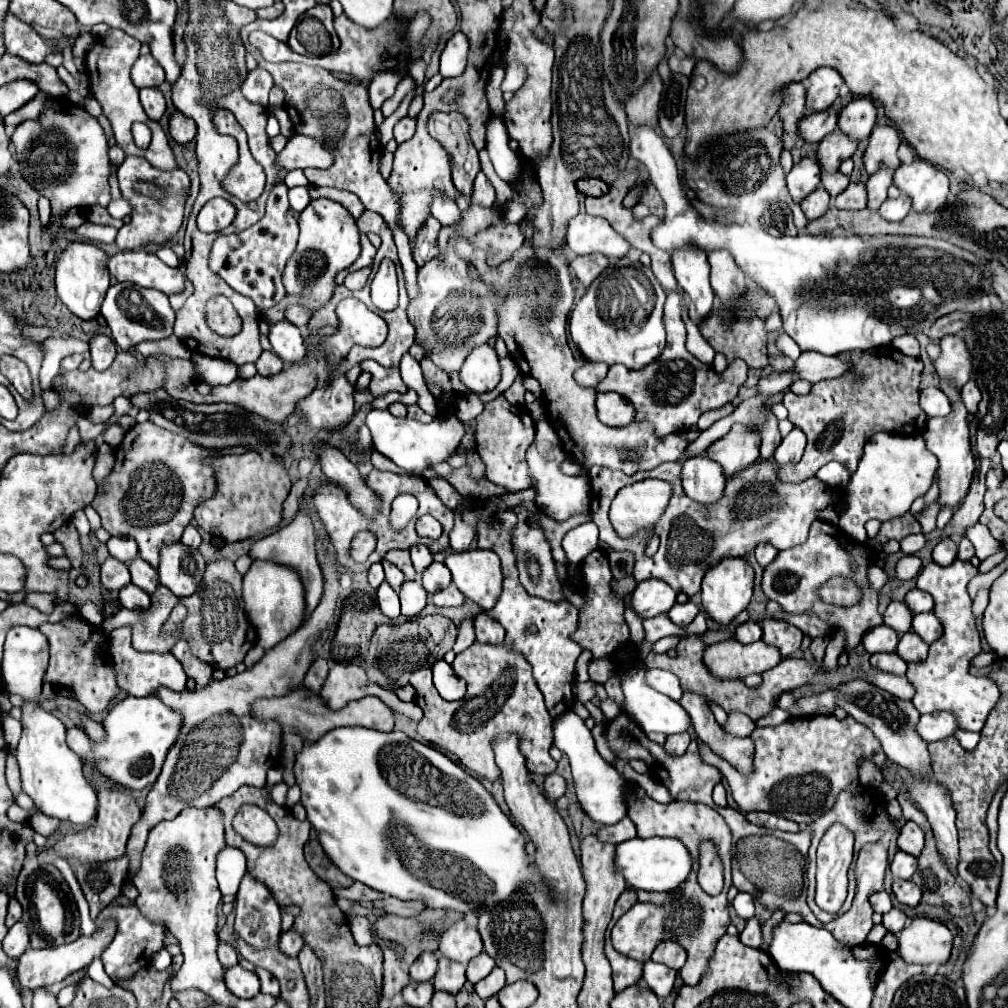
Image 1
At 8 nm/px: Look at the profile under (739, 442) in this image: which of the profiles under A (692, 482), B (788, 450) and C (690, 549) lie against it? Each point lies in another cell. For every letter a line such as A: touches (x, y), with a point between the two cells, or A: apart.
A: touches (716, 462)
B: apart
C: touches (742, 469)

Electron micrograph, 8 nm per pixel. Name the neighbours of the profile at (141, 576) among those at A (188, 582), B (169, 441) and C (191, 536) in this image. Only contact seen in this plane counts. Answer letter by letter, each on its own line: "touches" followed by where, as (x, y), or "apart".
A: touches (158, 577)
B: touches (147, 562)
C: apart

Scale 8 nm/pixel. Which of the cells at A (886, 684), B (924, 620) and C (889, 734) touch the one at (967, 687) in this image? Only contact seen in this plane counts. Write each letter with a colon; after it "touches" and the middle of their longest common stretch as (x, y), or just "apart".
A: touches (912, 686)
B: touches (940, 624)
C: touches (915, 706)

